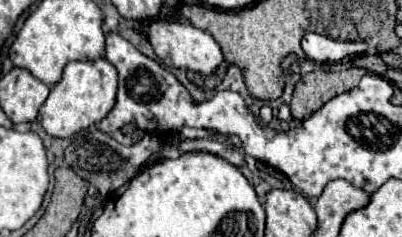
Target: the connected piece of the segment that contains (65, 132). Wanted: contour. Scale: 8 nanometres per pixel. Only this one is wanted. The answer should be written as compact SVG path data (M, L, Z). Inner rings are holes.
M105 59L71 61L63 69L63 79L51 89L47 101L39 109L43 129L53 137L69 137L89 125L101 121L115 105L117 69Z

